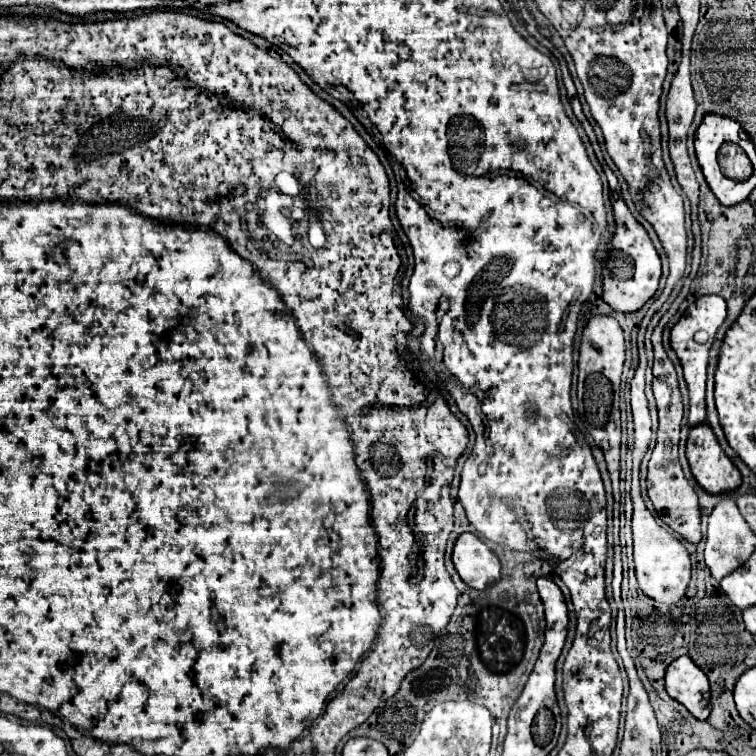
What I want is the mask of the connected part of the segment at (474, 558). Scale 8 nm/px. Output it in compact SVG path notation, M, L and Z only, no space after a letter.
M461 534L453 548L453 564L461 580L471 588L485 590L499 580L499 558L475 534Z

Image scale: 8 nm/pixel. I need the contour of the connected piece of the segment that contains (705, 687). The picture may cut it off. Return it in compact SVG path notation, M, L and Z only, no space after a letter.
M681 656L669 664L665 674L667 694L681 702L695 718L707 720L711 714L711 692L705 672L689 658Z

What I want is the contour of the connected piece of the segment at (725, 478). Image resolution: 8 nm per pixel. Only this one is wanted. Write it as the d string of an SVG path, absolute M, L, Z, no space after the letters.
M707 422L691 428L687 440L687 460L693 476L709 494L729 492L741 484L737 466L723 452Z

